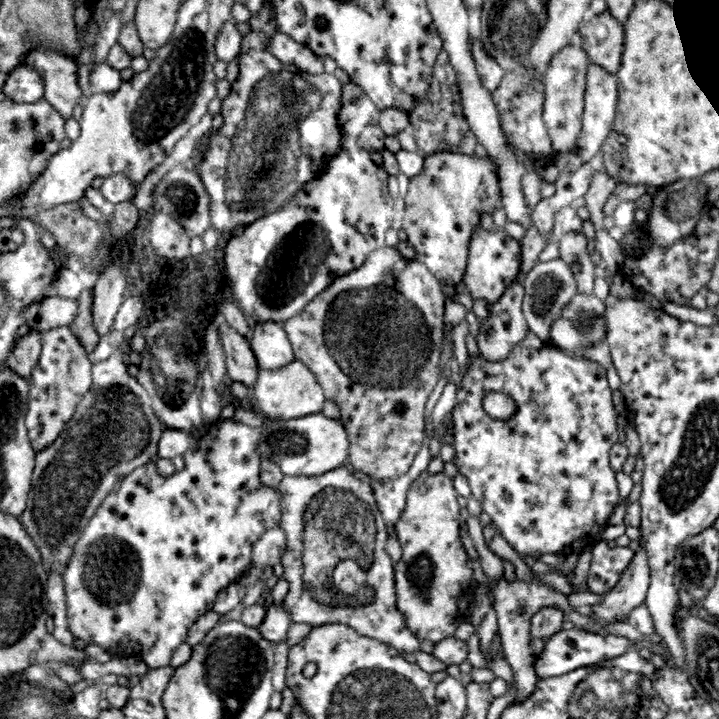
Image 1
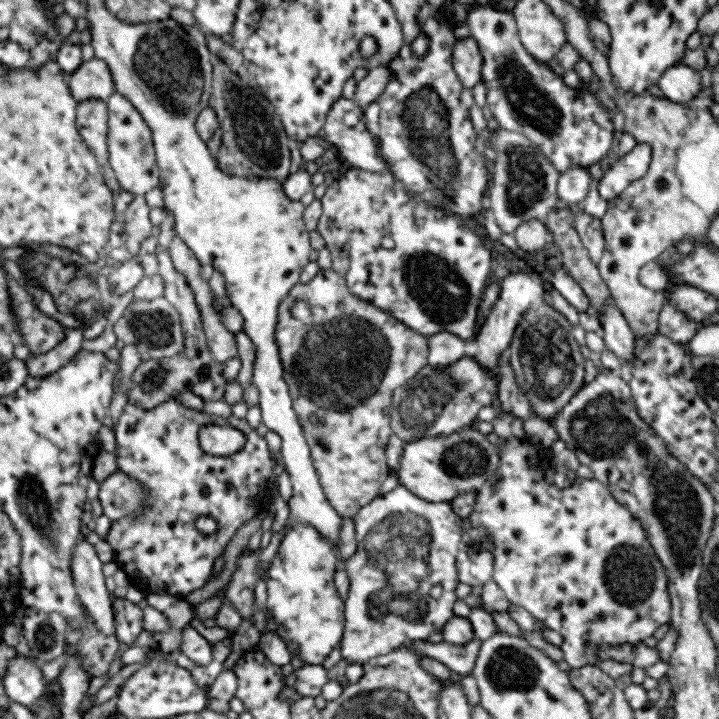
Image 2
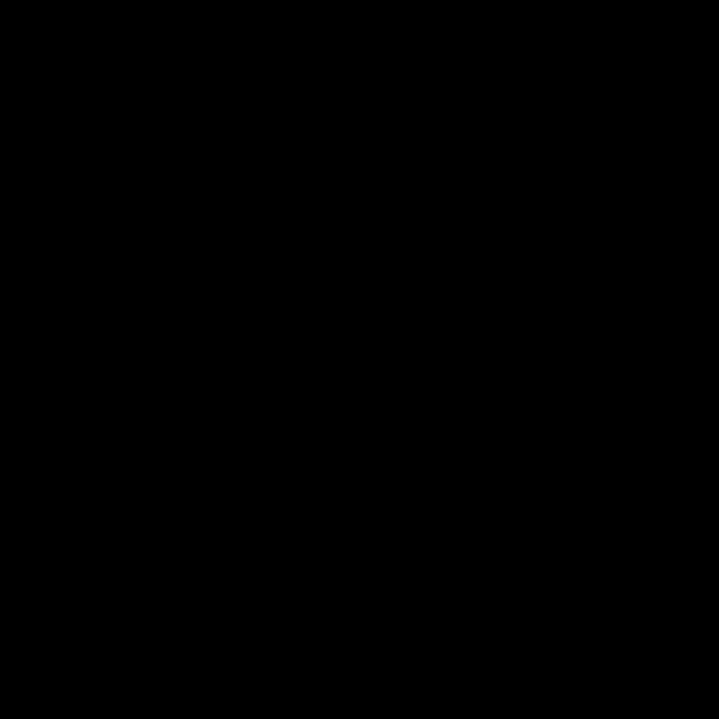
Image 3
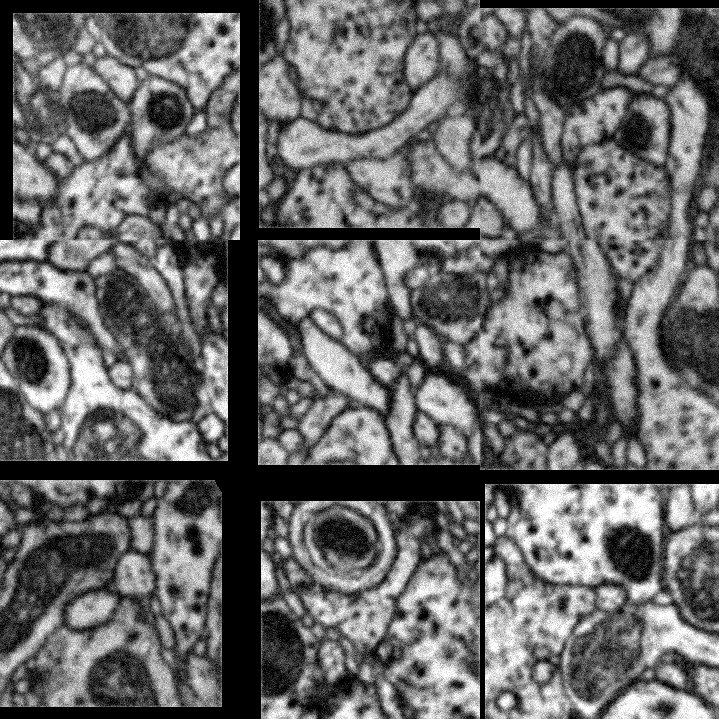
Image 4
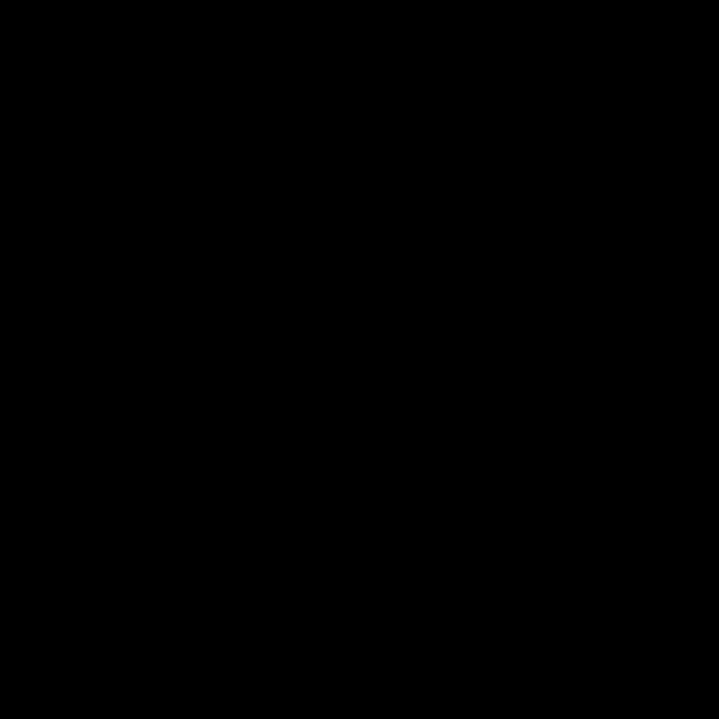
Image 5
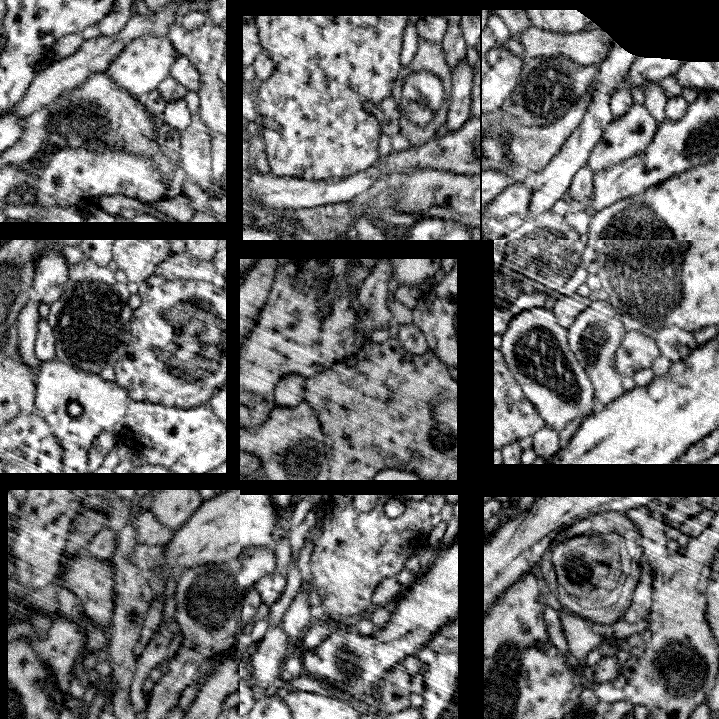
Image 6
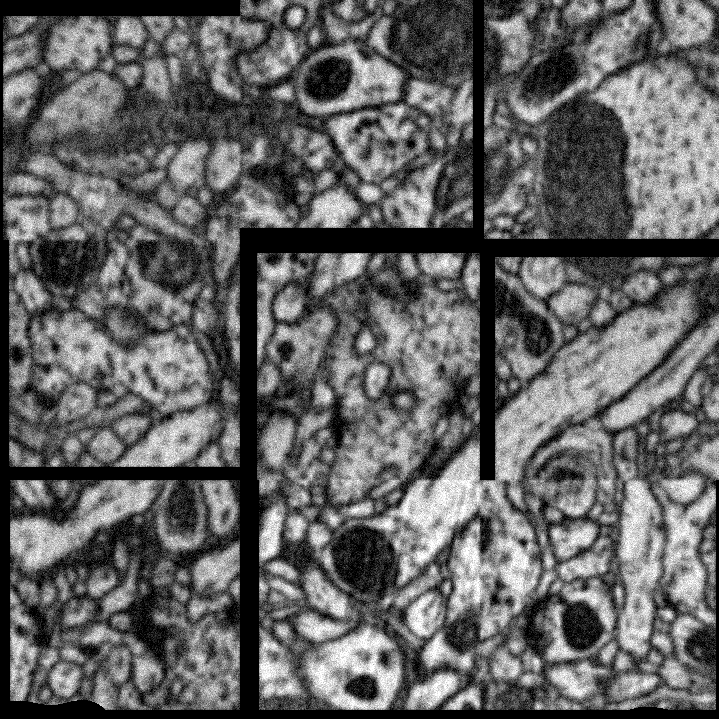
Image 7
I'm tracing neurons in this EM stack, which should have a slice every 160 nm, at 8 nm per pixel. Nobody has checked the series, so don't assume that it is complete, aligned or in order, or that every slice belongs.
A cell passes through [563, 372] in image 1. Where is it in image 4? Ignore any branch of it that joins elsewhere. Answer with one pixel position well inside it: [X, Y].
[364, 619]

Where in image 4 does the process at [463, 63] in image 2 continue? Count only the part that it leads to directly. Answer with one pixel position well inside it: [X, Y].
[419, 63]

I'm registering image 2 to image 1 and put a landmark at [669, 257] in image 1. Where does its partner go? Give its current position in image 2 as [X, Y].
[41, 309]

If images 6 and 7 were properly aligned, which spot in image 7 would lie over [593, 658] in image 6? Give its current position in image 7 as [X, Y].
[560, 538]

